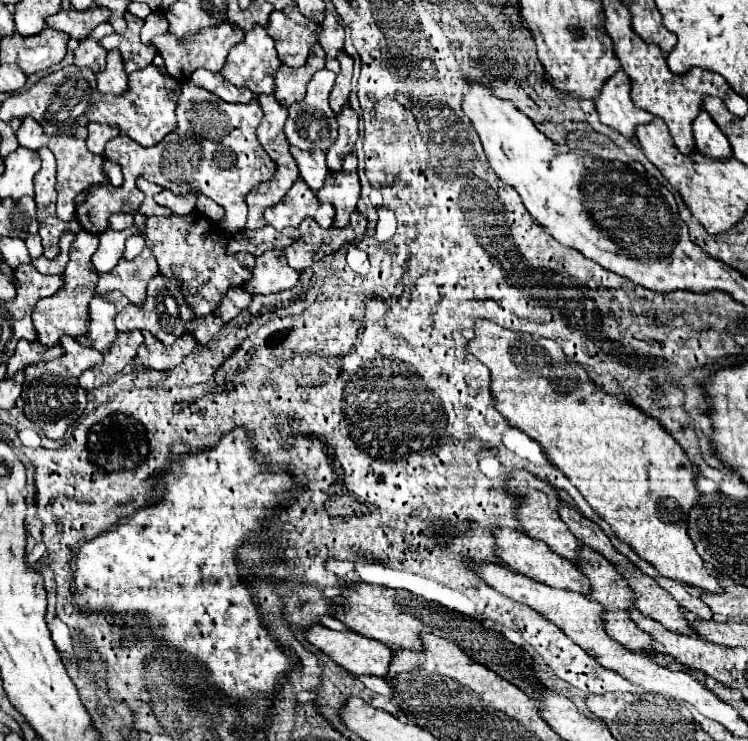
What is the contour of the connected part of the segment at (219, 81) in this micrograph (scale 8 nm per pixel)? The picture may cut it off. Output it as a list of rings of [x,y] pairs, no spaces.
[[[204,68],[196,70],[190,78],[196,86],[216,94],[218,98],[226,100],[226,102],[240,102],[240,104],[248,104],[252,102],[256,96],[254,92],[248,92],[248,88],[236,88],[232,84],[228,84],[228,80],[224,80],[222,74],[214,74],[214,72],[206,72]]]

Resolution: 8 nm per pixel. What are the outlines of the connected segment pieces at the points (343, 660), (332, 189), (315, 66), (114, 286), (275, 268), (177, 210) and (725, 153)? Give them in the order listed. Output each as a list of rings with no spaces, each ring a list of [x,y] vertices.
[[[320,624],[312,626],[308,630],[306,638],[316,648],[320,648],[322,652],[326,652],[338,666],[346,668],[354,676],[380,676],[380,678],[388,676],[388,662],[392,662],[394,650],[390,646],[378,642],[378,640],[366,638],[362,634],[356,634],[356,632],[336,632],[336,630],[330,630],[326,626],[320,626]]]
[[[348,154],[342,164],[340,174],[328,174],[324,188],[316,192],[320,202],[332,202],[336,216],[332,228],[344,228],[350,214],[356,212],[356,202],[360,198],[360,182],[356,174],[356,156]]]
[[[314,46],[312,52],[310,52],[310,58],[308,58],[308,64],[300,66],[300,68],[282,66],[276,72],[276,92],[274,92],[276,100],[284,108],[288,108],[294,102],[304,100],[308,82],[312,80],[312,76],[314,76],[316,70],[322,70],[324,68],[324,64],[326,64],[324,50],[320,46]]]
[[[148,248],[142,250],[134,260],[120,260],[116,268],[108,274],[100,274],[100,280],[96,284],[96,294],[104,292],[122,292],[134,306],[140,308],[146,300],[146,286],[148,282],[158,274],[158,264],[148,252]]]
[[[270,250],[264,252],[260,258],[256,258],[256,266],[252,272],[252,278],[242,284],[242,288],[248,294],[274,294],[284,292],[298,282],[298,272],[288,266],[284,260],[282,250]]]
[[[164,192],[166,194],[166,200],[174,200],[170,210],[178,216],[188,216],[192,210],[194,210],[194,204],[196,204],[196,194],[190,192],[188,196],[174,196],[170,192]]]
[[[700,110],[700,114],[692,122],[692,132],[694,132],[696,148],[700,148],[702,154],[706,154],[710,158],[728,158],[728,156],[732,156],[732,148],[728,144],[728,138],[720,132],[720,128],[708,116],[708,112]]]

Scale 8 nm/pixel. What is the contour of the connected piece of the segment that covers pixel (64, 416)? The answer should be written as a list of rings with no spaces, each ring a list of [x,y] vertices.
[[[64,336],[60,344],[66,348],[64,356],[52,360],[52,362],[40,362],[34,366],[28,366],[24,370],[26,380],[22,384],[22,402],[24,402],[24,414],[26,418],[36,424],[48,438],[60,440],[64,438],[64,432],[72,422],[80,418],[80,414],[86,410],[86,390],[80,388],[78,376],[96,364],[104,360],[100,352],[94,348],[86,348],[78,344],[74,338]]]

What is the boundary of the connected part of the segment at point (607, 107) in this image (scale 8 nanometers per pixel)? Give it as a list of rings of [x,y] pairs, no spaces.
[[[622,70],[608,78],[608,84],[604,84],[604,88],[600,90],[600,96],[596,98],[596,112],[600,116],[600,122],[628,138],[634,138],[634,128],[638,124],[646,124],[652,120],[648,112],[632,104],[630,80]]]

